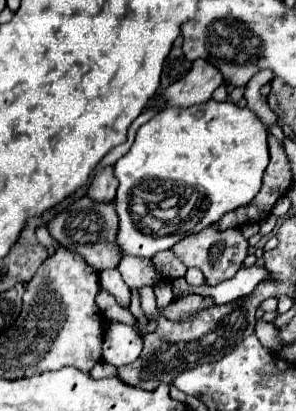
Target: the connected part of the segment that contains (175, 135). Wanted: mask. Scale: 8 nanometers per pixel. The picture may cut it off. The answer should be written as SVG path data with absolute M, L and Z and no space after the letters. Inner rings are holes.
M214 99L188 109L164 109L144 123L130 151L114 165L114 177L118 179L114 203L120 219L116 239L122 255L152 259L182 237L202 231L206 225L220 221L224 213L250 203L262 187L262 175L268 165L266 135L266 127L250 109L242 109L230 101L218 103ZM180 187L192 187L192 203L200 207L202 217L190 231L180 233L180 229L174 229L160 237L160 223L146 221L132 211L132 205L160 207L160 203L172 197Z

